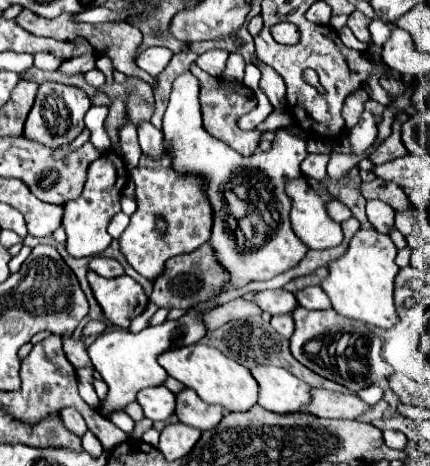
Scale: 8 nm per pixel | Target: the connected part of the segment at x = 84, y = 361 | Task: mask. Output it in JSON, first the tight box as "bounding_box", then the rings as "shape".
{"bounding_box":[64,338,90,369],"shape":[[[74,338],[64,340],[64,352],[66,352],[68,362],[74,368],[78,369],[90,366],[90,360],[88,360],[88,354],[86,354],[86,346],[82,344],[82,340],[74,340]]]}

